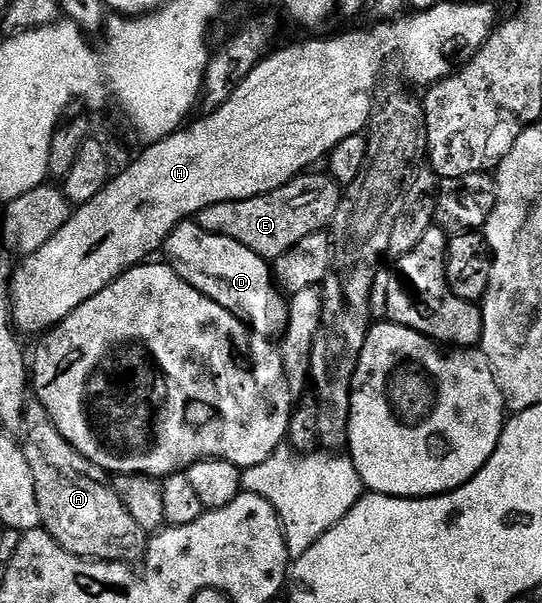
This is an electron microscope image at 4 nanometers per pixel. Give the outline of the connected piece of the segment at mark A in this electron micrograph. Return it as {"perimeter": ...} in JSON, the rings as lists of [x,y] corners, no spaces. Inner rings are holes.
{"perimeter":[[[37,401],[27,402],[26,410],[22,412],[22,426],[20,428],[20,442],[22,452],[28,461],[28,469],[32,469],[32,477],[36,485],[36,505],[40,505],[40,517],[42,518],[42,527],[56,540],[64,549],[68,549],[68,553],[72,553],[76,557],[84,557],[85,559],[105,559],[108,563],[129,563],[137,564],[137,559],[141,560],[146,553],[146,544],[148,542],[147,532],[142,530],[140,525],[136,525],[136,521],[132,517],[132,513],[128,513],[128,509],[124,509],[124,501],[120,501],[120,497],[115,493],[113,486],[107,482],[107,472],[97,467],[92,461],[88,461],[88,457],[84,457],[76,450],[66,438],[59,433],[56,425],[46,415],[44,405]]]}

